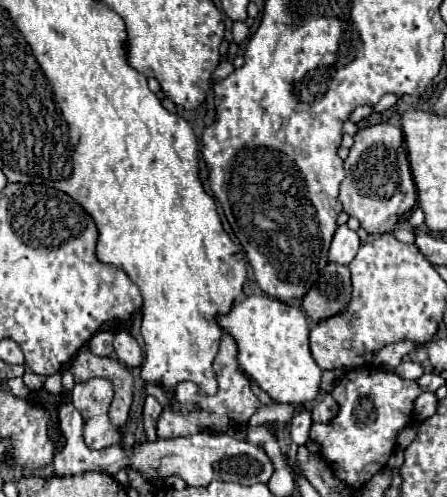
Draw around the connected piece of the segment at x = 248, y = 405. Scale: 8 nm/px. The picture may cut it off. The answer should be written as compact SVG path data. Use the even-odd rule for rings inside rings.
M230 333L222 335L220 353L214 359L214 371L216 371L216 377L218 377L218 393L212 395L212 397L200 395L200 391L194 383L180 383L176 387L176 397L172 399L172 409L164 409L162 415L160 415L158 437L162 437L162 439L186 437L186 435L194 435L194 433L206 431L206 429L226 431L234 423L236 425L246 423L256 413L256 409L260 407L260 401L252 393L250 381L238 369L236 343L234 343L234 337Z

